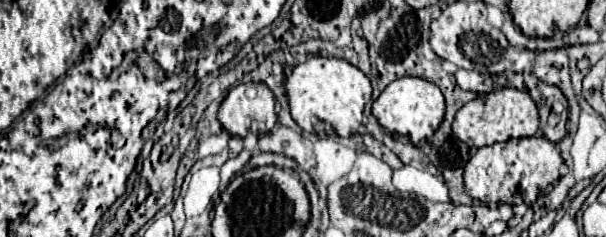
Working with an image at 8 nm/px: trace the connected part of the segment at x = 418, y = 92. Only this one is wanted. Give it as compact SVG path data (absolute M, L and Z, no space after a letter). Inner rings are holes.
M400 77L392 81L380 97L372 105L372 115L378 119L378 123L390 131L408 135L414 145L418 145L422 139L430 139L432 133L438 129L442 117L444 117L444 95L442 91L420 77Z

